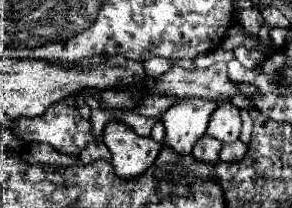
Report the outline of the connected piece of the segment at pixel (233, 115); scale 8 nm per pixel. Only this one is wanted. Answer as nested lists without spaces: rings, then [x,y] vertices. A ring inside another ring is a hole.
[[[226,103],[212,113],[206,135],[218,139],[220,143],[232,143],[240,137],[240,127],[240,111],[232,103]]]

